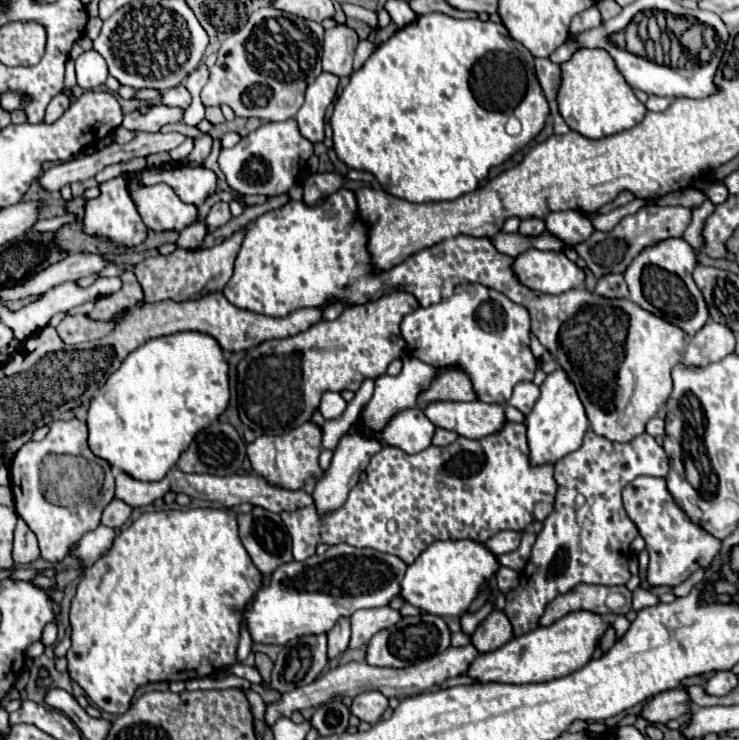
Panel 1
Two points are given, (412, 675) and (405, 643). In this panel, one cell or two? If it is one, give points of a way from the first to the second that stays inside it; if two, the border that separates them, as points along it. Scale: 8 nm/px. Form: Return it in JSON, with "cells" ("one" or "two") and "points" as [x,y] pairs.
{"cells":"two","points":[[362,659],[371,666],[401,669],[417,664],[417,662],[424,662],[444,652],[450,645]]}

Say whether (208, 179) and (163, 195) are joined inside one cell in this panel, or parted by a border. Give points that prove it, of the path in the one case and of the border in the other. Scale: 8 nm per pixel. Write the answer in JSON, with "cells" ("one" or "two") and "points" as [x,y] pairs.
{"cells":"two","points":[[140,171],[140,181],[143,184],[152,186],[158,183],[165,183],[173,188],[175,194],[185,204],[193,204],[193,206],[197,207]]}

